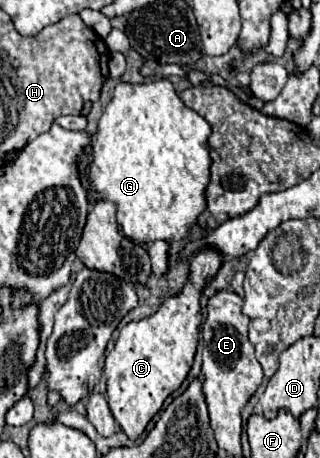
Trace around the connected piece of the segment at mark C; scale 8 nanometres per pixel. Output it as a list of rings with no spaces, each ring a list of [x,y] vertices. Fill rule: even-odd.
[[[216,249],[196,253],[190,261],[190,281],[186,287],[178,295],[166,299],[154,315],[140,321],[130,321],[120,331],[114,351],[106,357],[106,399],[114,419],[132,441],[160,411],[166,397],[182,385],[192,367],[202,323],[200,295],[204,285],[220,269],[222,259],[222,253],[216,253]]]

